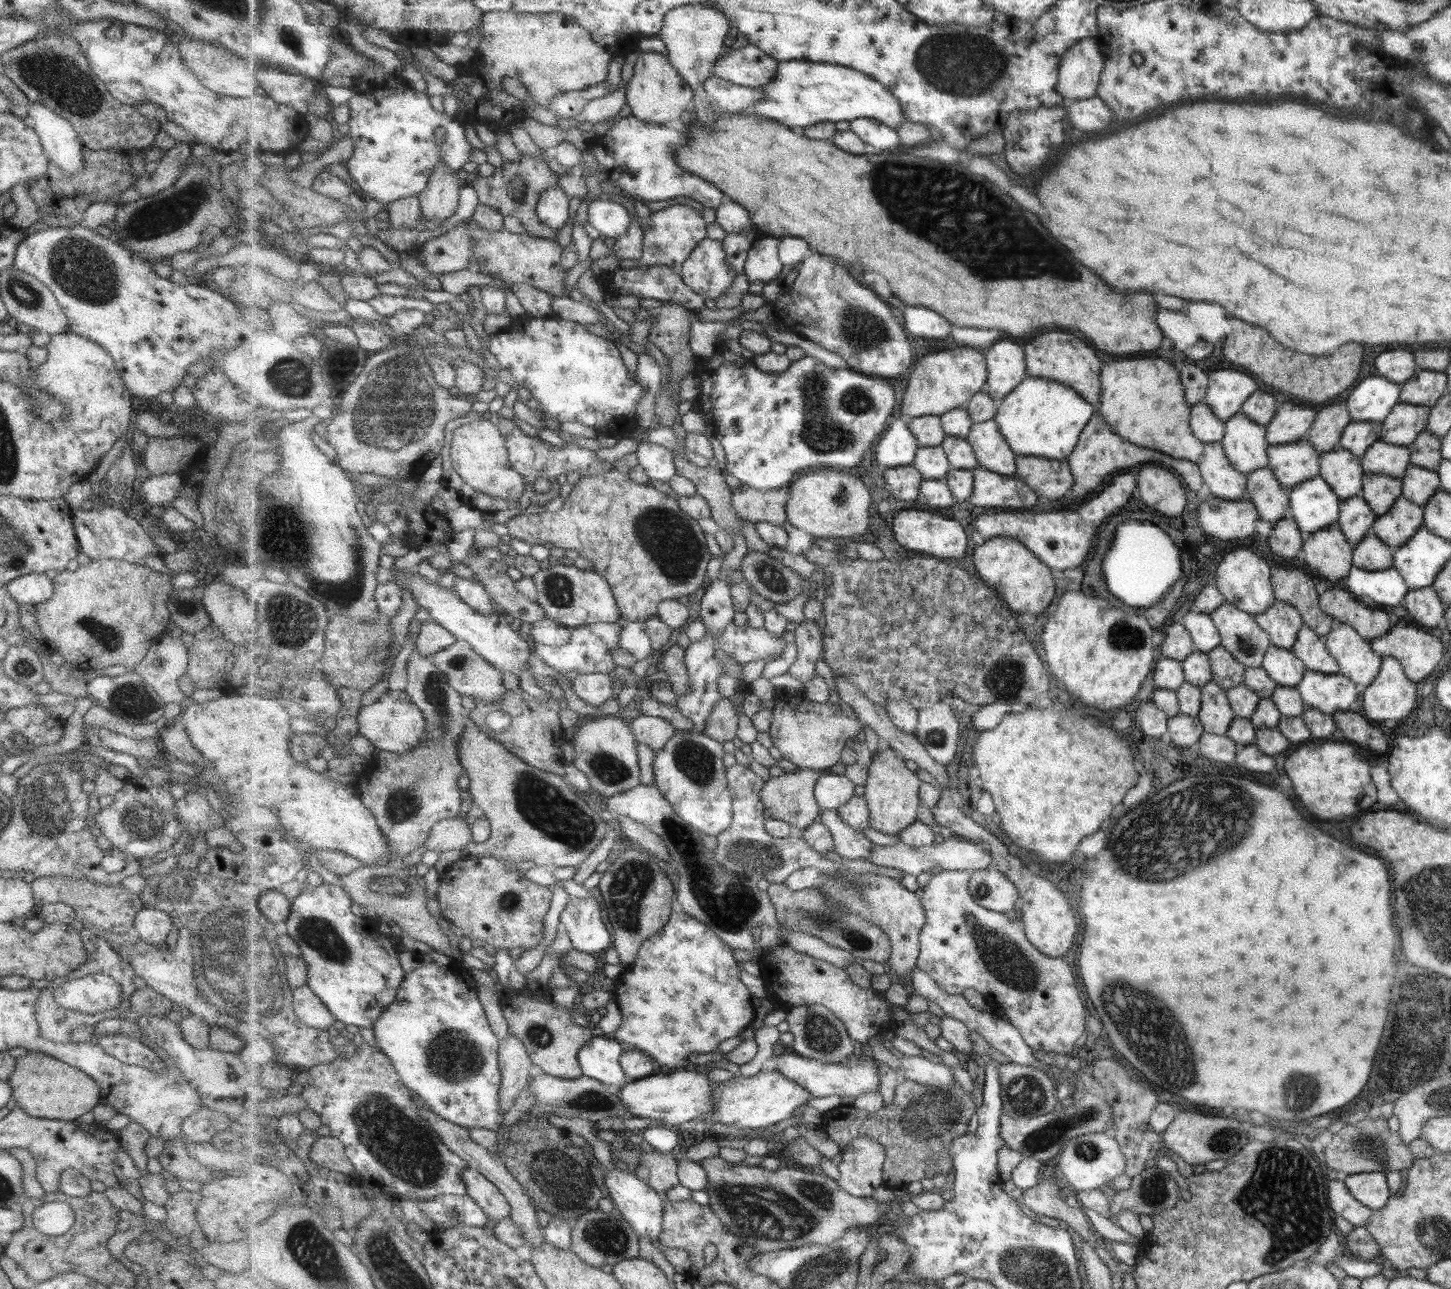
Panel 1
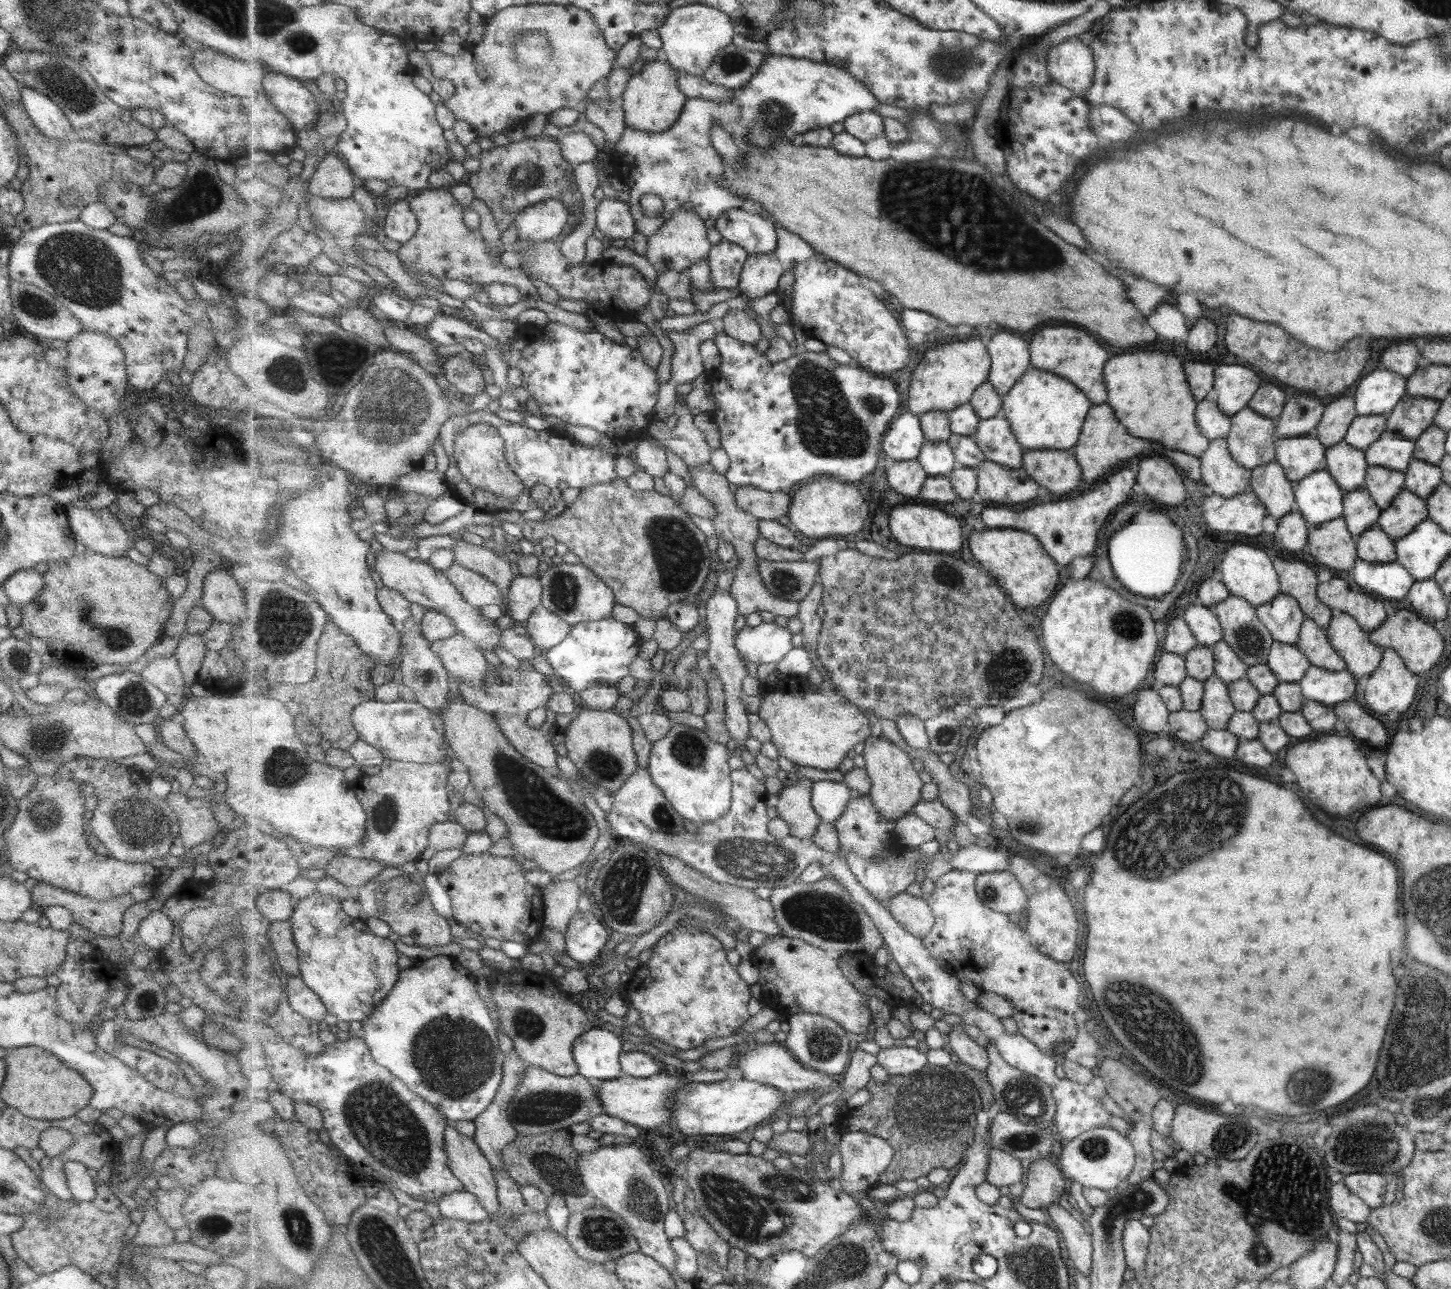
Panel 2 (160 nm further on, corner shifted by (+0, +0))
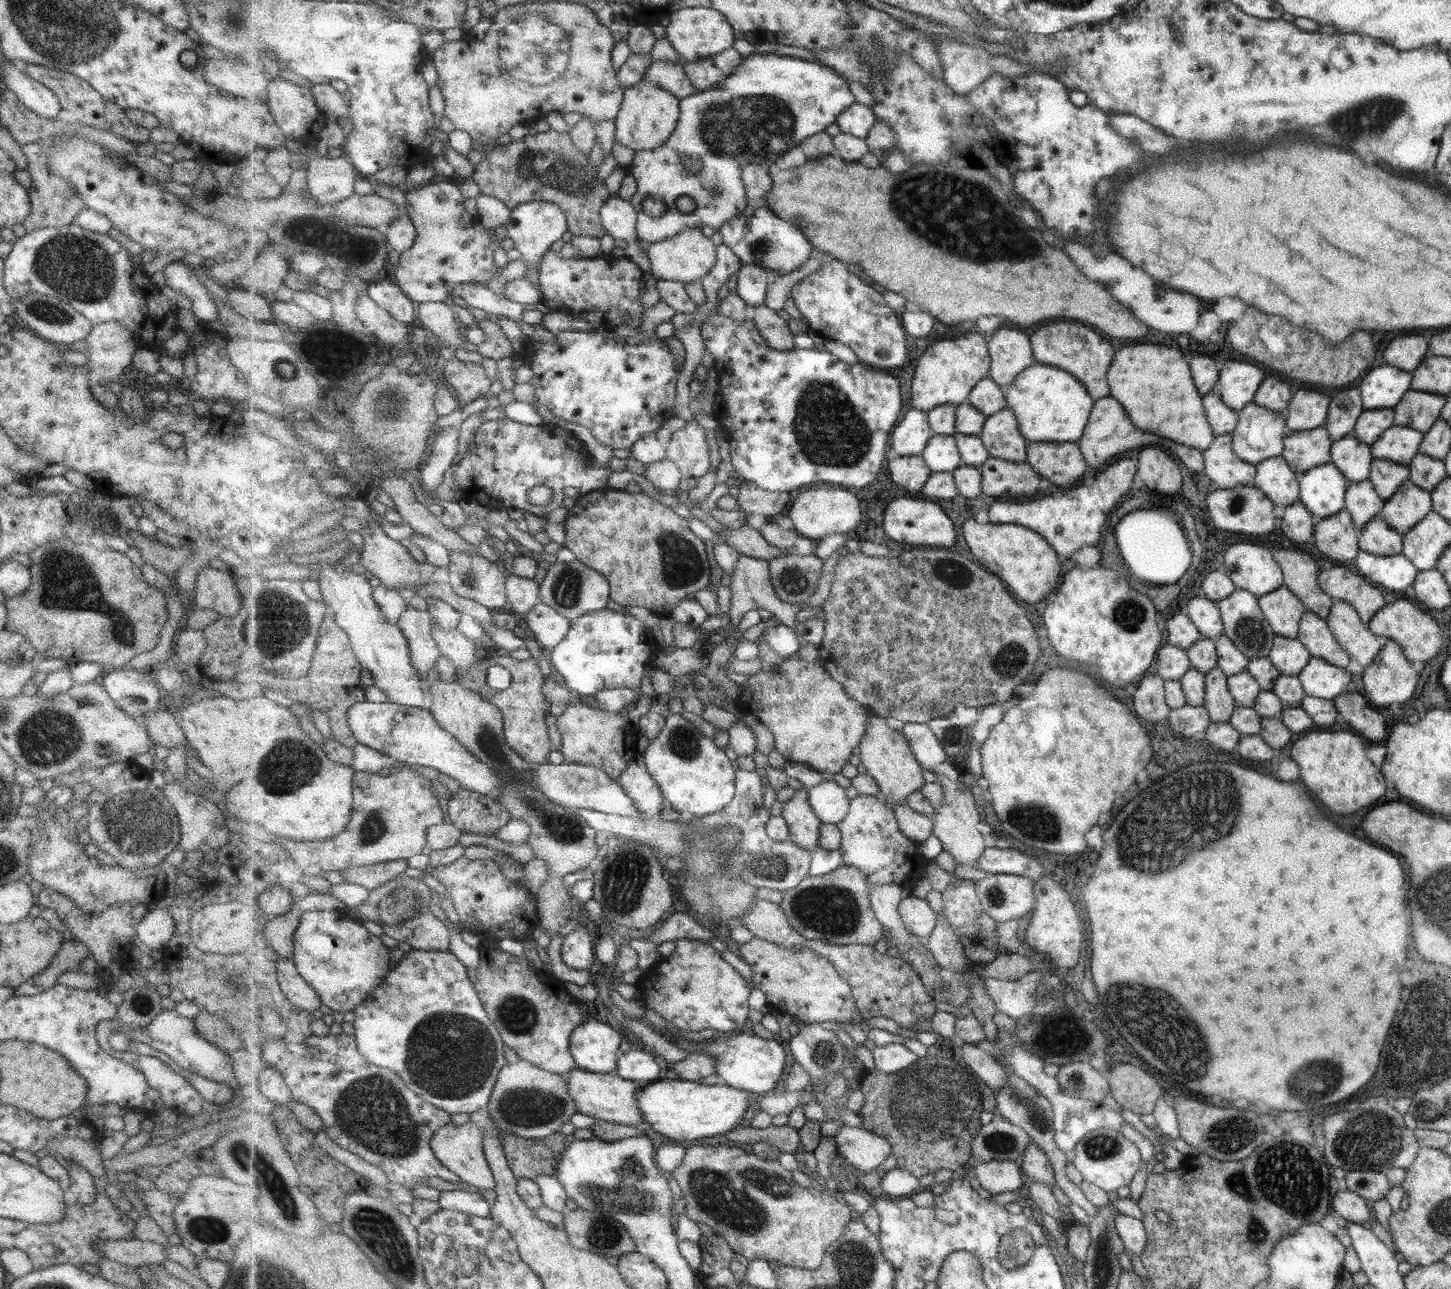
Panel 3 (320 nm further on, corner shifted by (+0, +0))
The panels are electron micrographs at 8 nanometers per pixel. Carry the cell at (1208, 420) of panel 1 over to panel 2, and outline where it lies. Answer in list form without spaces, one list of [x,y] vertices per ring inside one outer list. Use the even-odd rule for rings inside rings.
[[[1208,399],[1197,401],[1195,422],[1199,432],[1209,440],[1225,439],[1231,426],[1230,416],[1223,414],[1215,402]]]

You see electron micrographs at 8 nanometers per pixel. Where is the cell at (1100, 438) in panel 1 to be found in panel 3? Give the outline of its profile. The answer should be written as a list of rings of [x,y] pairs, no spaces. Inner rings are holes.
[[[1098,398],[1094,399],[1095,410],[1091,409],[1090,418],[1087,421],[1085,432],[1079,437],[1077,444],[1082,451],[1087,464],[1091,468],[1097,468],[1101,464],[1108,464],[1109,458],[1119,454],[1119,452],[1125,452],[1125,450],[1131,450],[1135,446],[1141,446],[1141,444],[1149,444],[1149,446],[1163,446],[1163,450],[1167,450],[1167,454],[1171,456],[1177,456],[1177,444],[1173,444],[1171,440],[1165,440],[1165,438],[1159,438],[1159,436],[1151,436],[1151,434],[1145,434],[1141,430],[1137,430],[1129,418],[1125,416],[1123,408],[1119,406],[1117,400],[1113,398]]]

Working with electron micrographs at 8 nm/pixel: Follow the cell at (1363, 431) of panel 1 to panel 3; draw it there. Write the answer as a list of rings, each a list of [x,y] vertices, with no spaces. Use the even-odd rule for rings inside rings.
[[[1393,409],[1363,410],[1351,433],[1358,441],[1372,445],[1383,432],[1394,424]]]

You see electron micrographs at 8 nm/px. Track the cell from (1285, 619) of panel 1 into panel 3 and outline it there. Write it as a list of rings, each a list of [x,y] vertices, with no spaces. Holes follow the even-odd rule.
[[[1281,586],[1273,592],[1262,594],[1258,605],[1275,635],[1297,638],[1299,618],[1302,618],[1305,607],[1287,587]]]

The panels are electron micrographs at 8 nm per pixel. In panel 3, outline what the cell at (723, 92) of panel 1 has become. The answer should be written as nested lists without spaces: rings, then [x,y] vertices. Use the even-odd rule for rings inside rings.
[[[655,61],[648,68],[644,79],[674,94],[677,98],[687,98],[698,93],[699,90],[691,84],[684,64],[673,61]]]

